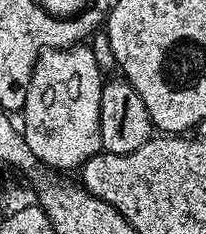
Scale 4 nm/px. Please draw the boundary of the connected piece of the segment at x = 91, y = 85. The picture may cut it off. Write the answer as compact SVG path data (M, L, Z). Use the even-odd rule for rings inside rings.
M89 47L41 50L27 87L23 132L27 147L42 166L77 171L87 159L102 152L99 131L102 84L103 74Z

